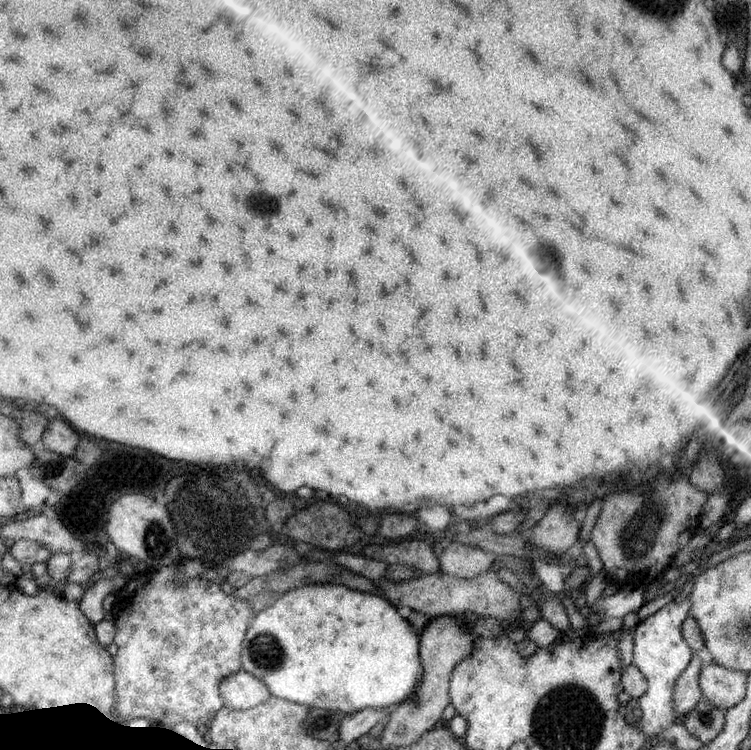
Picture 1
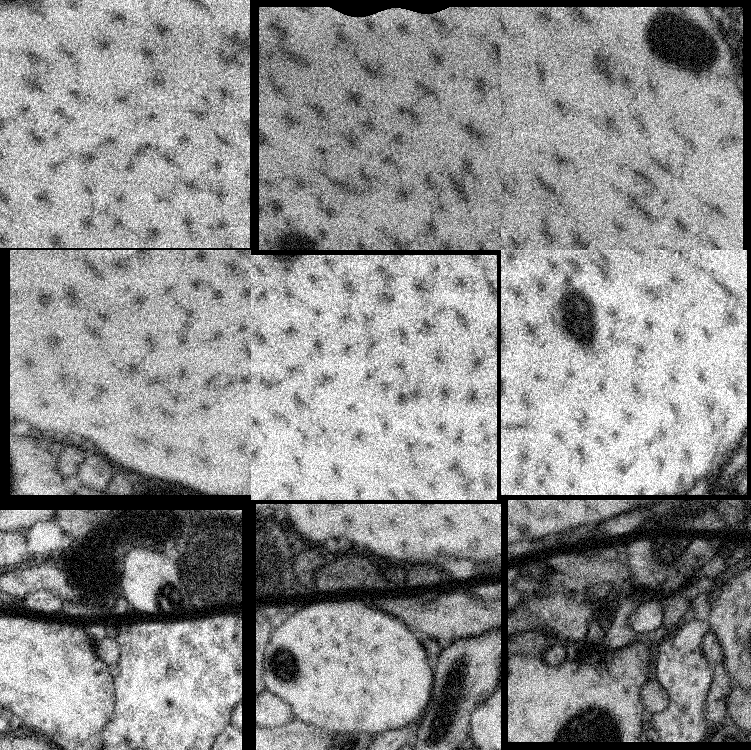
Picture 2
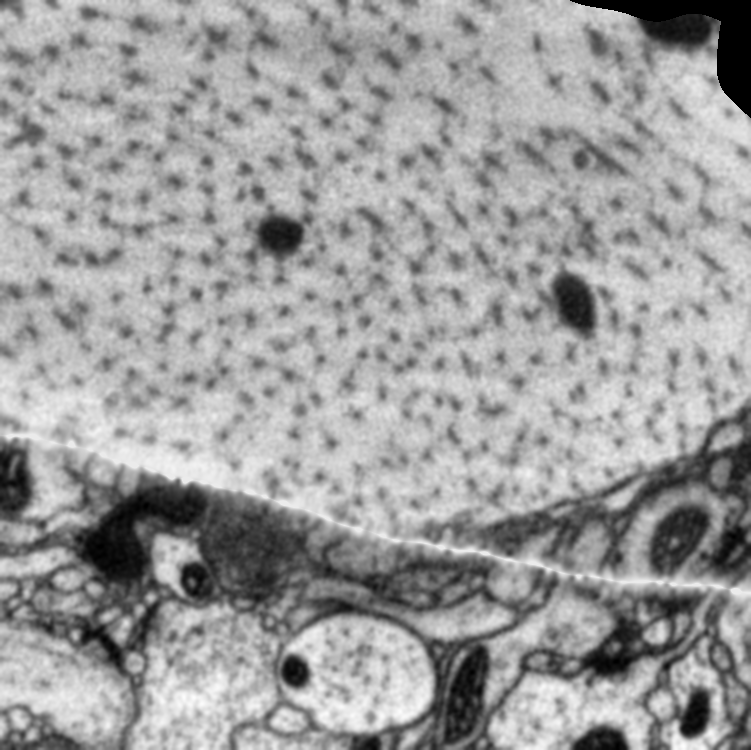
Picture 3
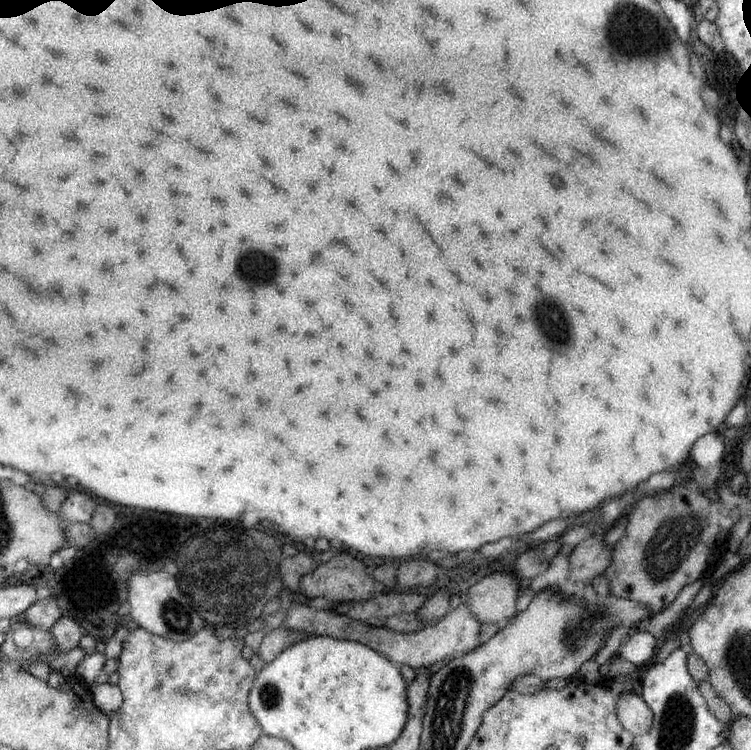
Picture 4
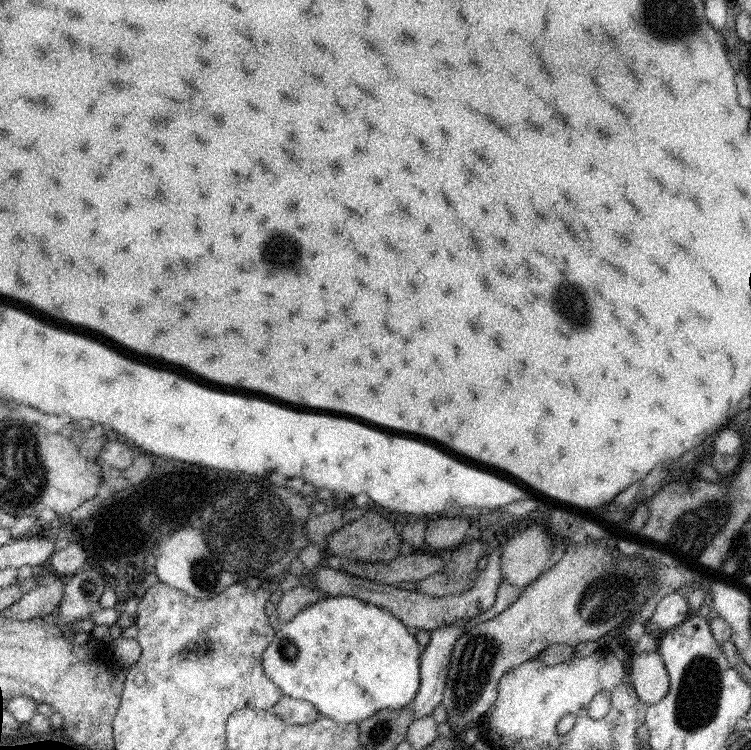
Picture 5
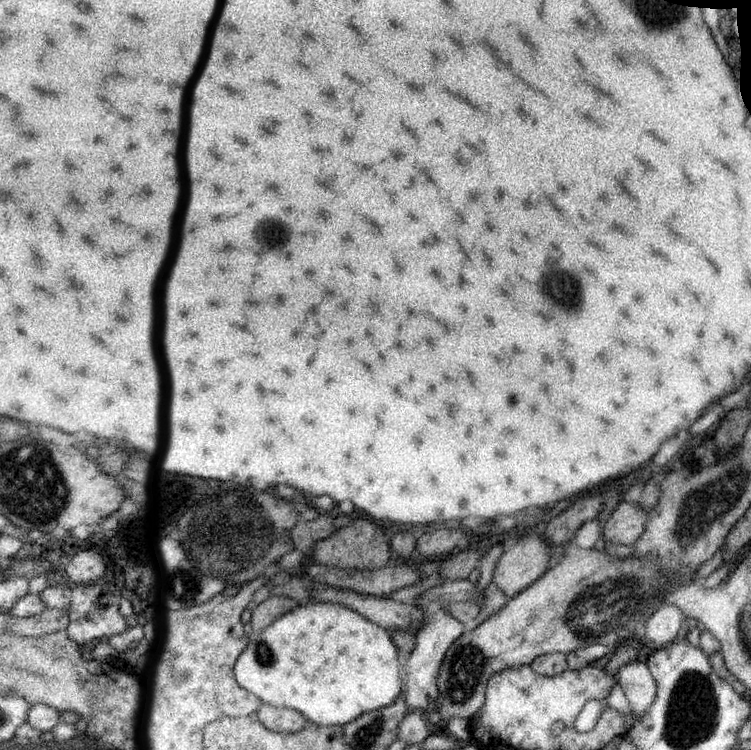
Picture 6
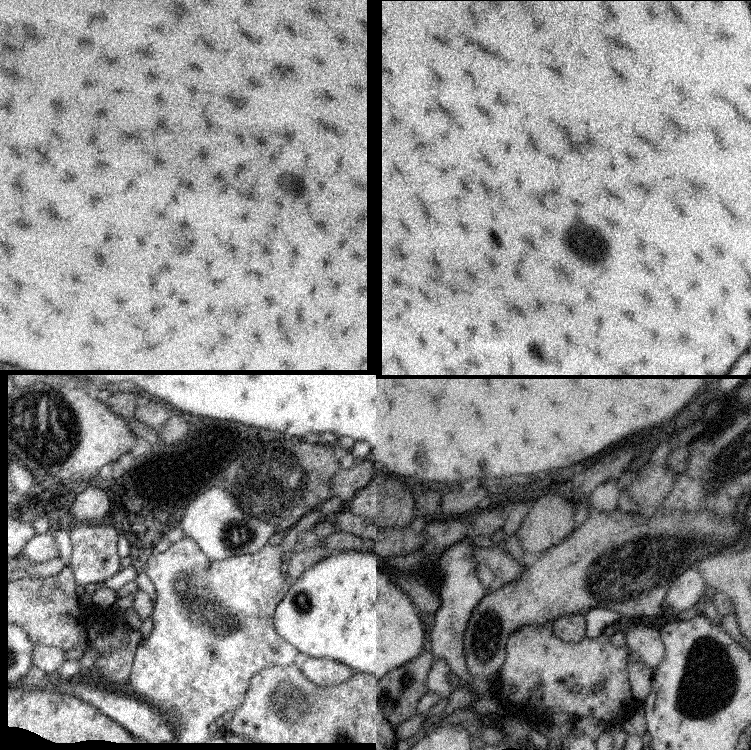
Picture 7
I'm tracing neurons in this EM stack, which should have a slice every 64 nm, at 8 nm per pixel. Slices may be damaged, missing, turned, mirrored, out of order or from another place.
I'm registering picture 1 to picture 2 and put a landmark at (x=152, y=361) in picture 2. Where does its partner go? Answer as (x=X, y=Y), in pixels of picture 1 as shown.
(x=121, y=330)

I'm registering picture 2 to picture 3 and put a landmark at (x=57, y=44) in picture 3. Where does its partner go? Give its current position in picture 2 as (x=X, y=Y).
(x=68, y=42)

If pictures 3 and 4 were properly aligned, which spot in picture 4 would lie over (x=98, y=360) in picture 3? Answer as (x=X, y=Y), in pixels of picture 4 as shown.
(x=79, y=399)

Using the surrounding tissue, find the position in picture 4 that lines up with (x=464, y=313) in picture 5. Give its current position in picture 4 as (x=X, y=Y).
(x=438, y=331)

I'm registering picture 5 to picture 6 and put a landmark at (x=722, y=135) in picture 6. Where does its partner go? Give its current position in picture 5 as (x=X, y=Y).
(x=724, y=143)

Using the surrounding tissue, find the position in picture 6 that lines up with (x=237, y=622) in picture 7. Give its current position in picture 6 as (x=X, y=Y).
(x=194, y=674)

